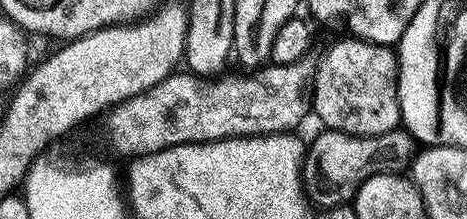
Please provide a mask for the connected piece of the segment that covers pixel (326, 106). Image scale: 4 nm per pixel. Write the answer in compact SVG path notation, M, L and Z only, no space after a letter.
M357 40L358 42L348 42L344 46L338 48L334 52L334 58L338 63L334 66L334 71L331 74L326 74L322 78L320 86L320 94L318 96L318 114L322 117L322 126L328 130L339 130L345 134L361 134L364 138L376 138L379 136L387 136L393 132L397 126L403 121L404 115L402 113L402 99L398 93L398 67L400 65L400 58L397 53L389 46L376 46L365 40Z

